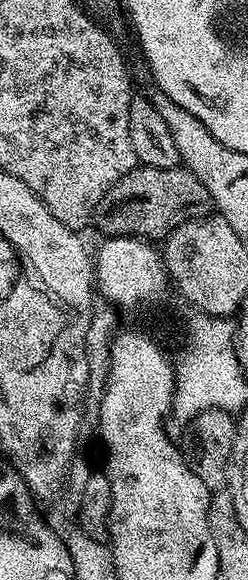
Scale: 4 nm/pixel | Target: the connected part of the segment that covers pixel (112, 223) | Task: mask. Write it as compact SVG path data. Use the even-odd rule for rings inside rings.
M140 165L113 185L101 199L94 225L108 237L142 237L163 239L187 221L209 216L214 206L209 191L188 168L159 169Z

